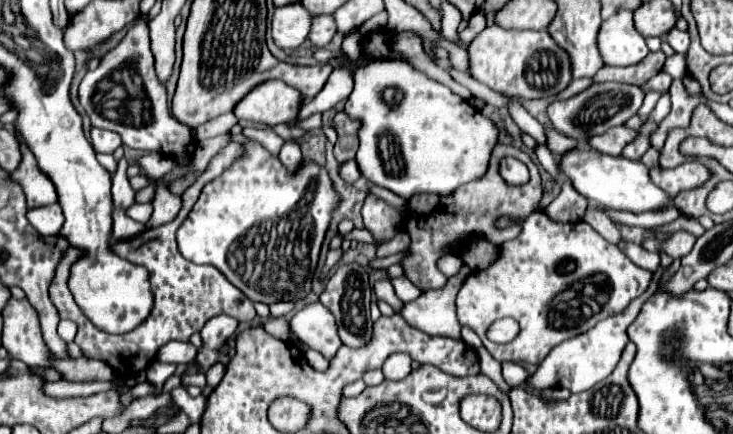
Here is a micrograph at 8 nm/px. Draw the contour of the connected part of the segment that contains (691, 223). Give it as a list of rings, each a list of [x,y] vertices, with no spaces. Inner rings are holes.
[[[681,215],[679,219],[675,219],[673,223],[669,223],[669,225],[665,225],[665,227],[659,227],[659,229],[655,229],[655,231],[665,231],[665,233],[675,233],[675,231],[689,231],[689,233],[693,233],[695,237],[701,237],[703,233],[705,233],[705,229],[697,223],[697,219],[693,219],[693,217],[685,217],[685,215]]]

